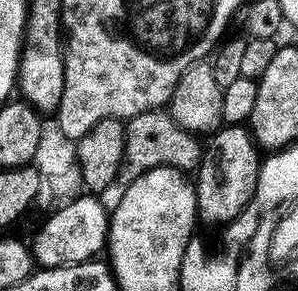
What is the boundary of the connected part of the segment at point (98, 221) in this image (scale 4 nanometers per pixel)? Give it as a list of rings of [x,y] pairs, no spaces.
[[[86,195],[68,203],[64,209],[56,208],[52,216],[39,229],[33,241],[33,257],[42,268],[56,269],[62,265],[76,265],[90,261],[104,252],[109,241],[109,213],[98,196]]]

